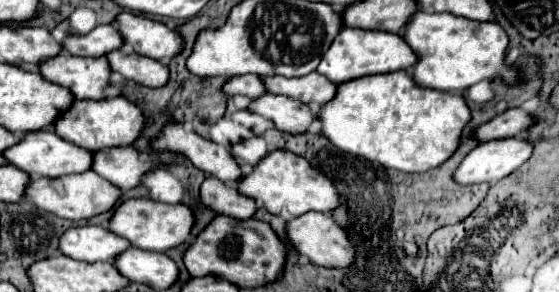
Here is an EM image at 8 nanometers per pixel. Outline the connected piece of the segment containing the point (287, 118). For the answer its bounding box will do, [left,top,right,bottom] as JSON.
[249,94,315,134]

